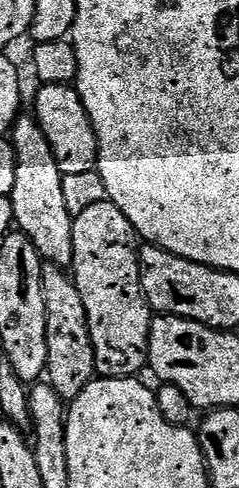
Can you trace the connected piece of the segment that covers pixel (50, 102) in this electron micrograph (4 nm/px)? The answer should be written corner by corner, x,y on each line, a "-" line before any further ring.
41,85
37,91
35,118
51,145
51,153
62,175
87,173
97,169
97,134
76,86

